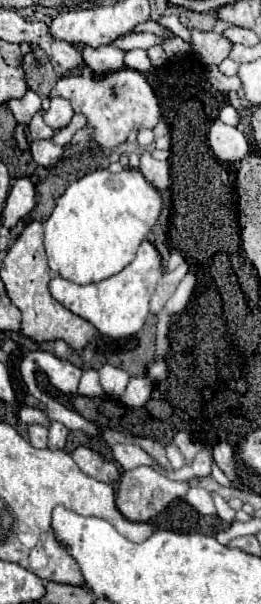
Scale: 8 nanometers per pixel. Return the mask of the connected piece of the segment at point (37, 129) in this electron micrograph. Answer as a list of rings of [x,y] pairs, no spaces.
[[[38,112],[34,118],[32,118],[32,122],[28,124],[28,128],[30,128],[30,136],[34,138],[34,140],[50,140],[52,136],[54,136],[54,128],[50,128],[44,120],[42,120],[42,112]]]

